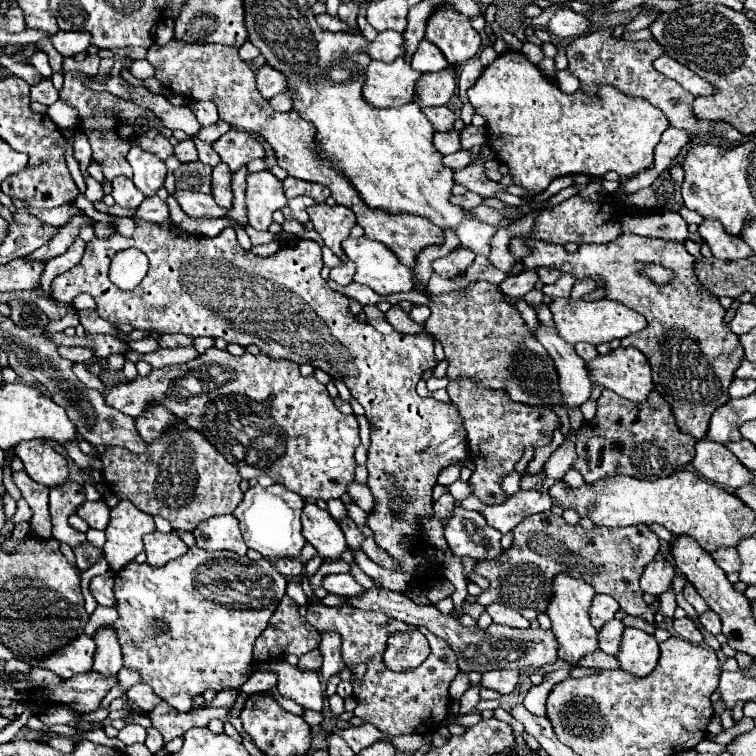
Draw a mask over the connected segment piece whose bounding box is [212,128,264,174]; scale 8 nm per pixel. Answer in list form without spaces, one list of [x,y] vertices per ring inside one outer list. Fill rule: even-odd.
[[[230,128],[224,136],[220,136],[212,148],[220,154],[222,162],[228,164],[230,172],[234,174],[242,166],[246,166],[254,158],[264,158],[262,144],[248,132]]]

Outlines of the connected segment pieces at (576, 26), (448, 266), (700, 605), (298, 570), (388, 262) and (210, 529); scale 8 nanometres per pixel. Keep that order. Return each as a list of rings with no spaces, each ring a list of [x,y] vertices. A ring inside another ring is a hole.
[[[566,6],[558,8],[556,14],[548,22],[548,30],[562,38],[578,38],[592,30],[590,20],[584,14],[578,14]]]
[[[456,248],[452,250],[446,258],[440,258],[440,260],[434,260],[432,262],[432,270],[442,276],[442,278],[456,278],[460,274],[464,274],[464,270],[474,262],[476,256],[470,252],[470,250],[462,250],[462,248]]]
[[[688,582],[686,586],[684,586],[684,590],[682,590],[682,594],[684,594],[684,598],[694,606],[694,610],[698,612],[698,614],[704,614],[706,610],[708,610],[708,604],[706,604],[706,600],[696,592],[696,588]]]
[[[282,558],[280,562],[276,562],[276,568],[280,574],[284,574],[286,578],[296,578],[302,574],[302,562],[296,558]]]
[[[362,236],[362,238],[346,238],[342,242],[342,248],[344,248],[346,256],[350,260],[354,260],[354,264],[356,264],[354,282],[372,288],[376,294],[396,294],[396,292],[410,292],[410,290],[414,290],[412,270],[408,266],[404,266],[396,258],[396,254],[392,250],[388,250],[384,244],[372,242],[372,240]]]
[[[232,514],[208,518],[200,522],[192,534],[196,538],[196,546],[204,550],[232,550],[236,554],[246,554],[248,550],[242,540],[240,526]]]

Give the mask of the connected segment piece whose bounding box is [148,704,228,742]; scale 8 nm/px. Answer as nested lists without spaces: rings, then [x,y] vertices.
[[[158,704],[154,710],[148,712],[152,726],[164,736],[164,742],[170,742],[176,736],[182,736],[190,728],[206,726],[210,718],[226,720],[228,708],[200,708],[190,712],[178,712],[168,704]]]

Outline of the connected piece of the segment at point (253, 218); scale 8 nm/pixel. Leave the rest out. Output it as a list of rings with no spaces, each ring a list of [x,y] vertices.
[[[268,170],[248,174],[246,178],[246,214],[248,224],[256,230],[268,230],[272,224],[274,210],[286,206],[286,196],[282,192],[282,182]]]

